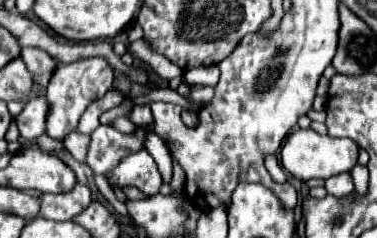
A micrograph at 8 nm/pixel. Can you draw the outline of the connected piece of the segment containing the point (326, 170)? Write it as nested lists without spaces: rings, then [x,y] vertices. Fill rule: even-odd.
[[[294,130],[282,150],[280,150],[280,164],[282,168],[286,168],[294,178],[306,182],[310,178],[322,178],[328,180],[330,176],[342,174],[342,172],[350,172],[356,166],[358,160],[358,144],[350,138],[332,138],[332,136],[322,136],[318,132],[310,130]]]

